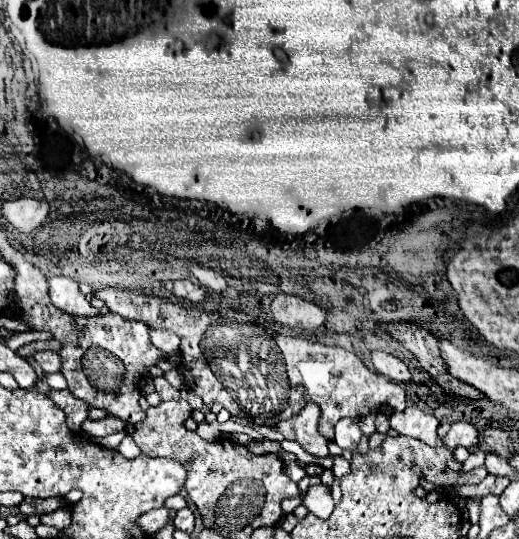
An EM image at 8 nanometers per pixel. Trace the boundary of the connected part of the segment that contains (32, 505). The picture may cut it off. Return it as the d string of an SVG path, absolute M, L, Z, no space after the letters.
M27 497L21 505L19 511L23 515L45 515L45 513L53 513L55 509L71 509L73 505L65 501L65 497L51 497L51 499L31 499Z

